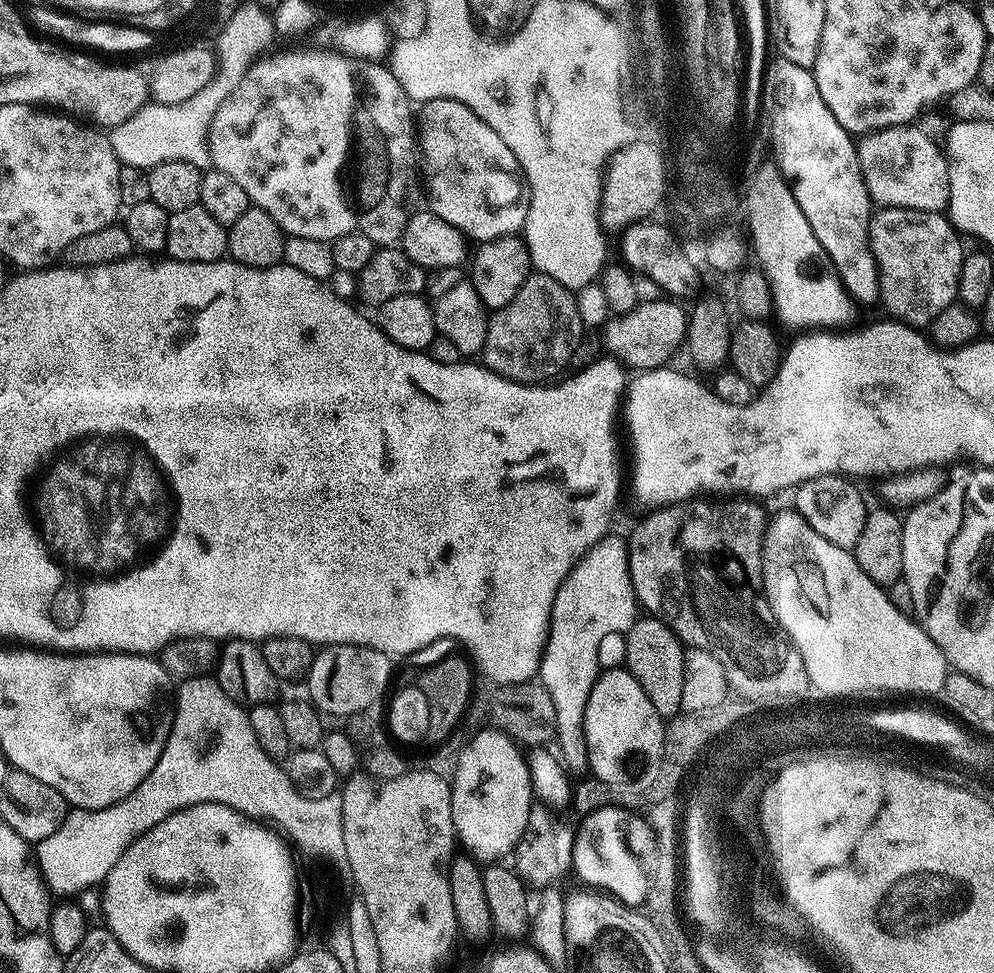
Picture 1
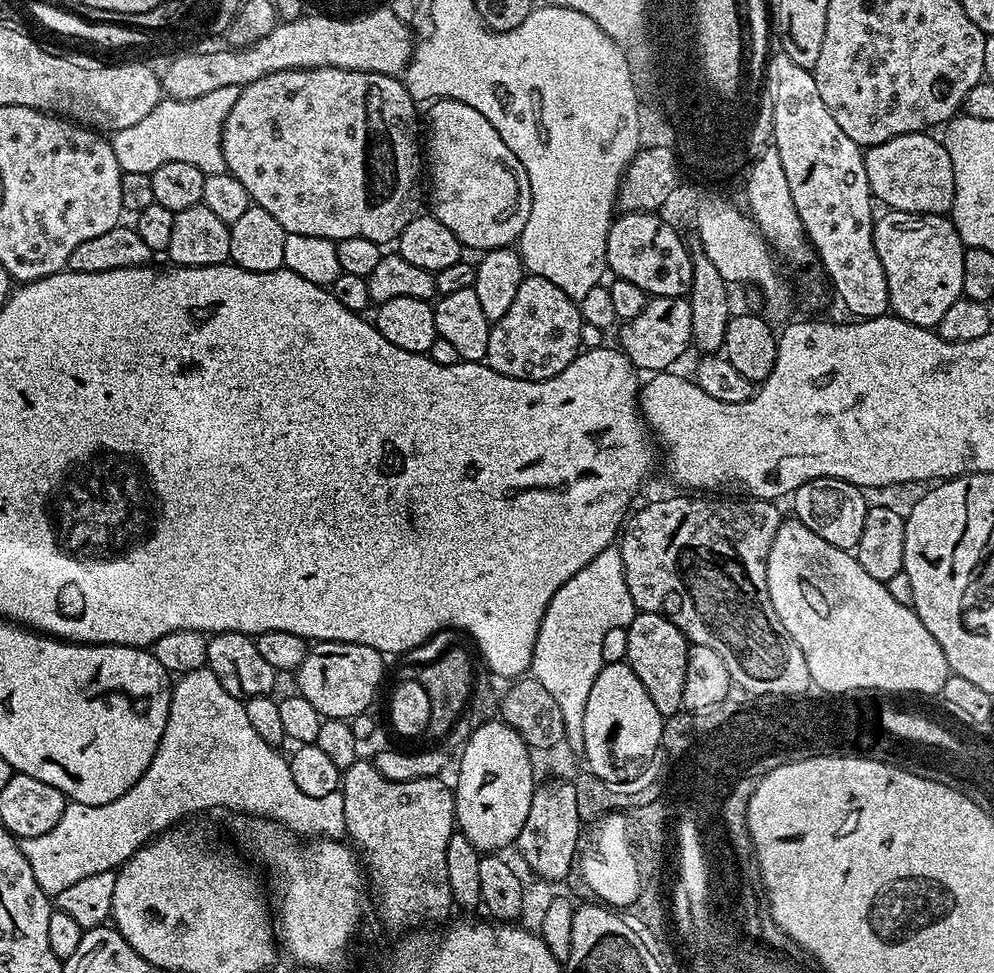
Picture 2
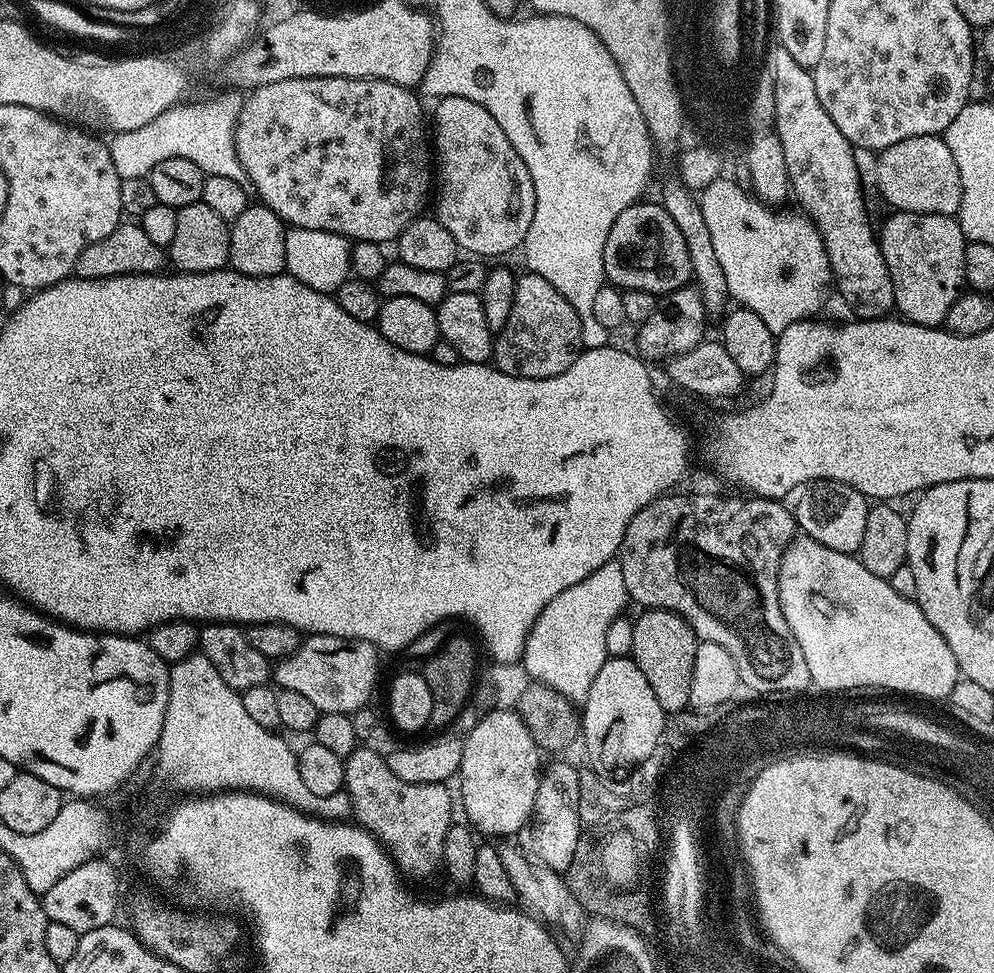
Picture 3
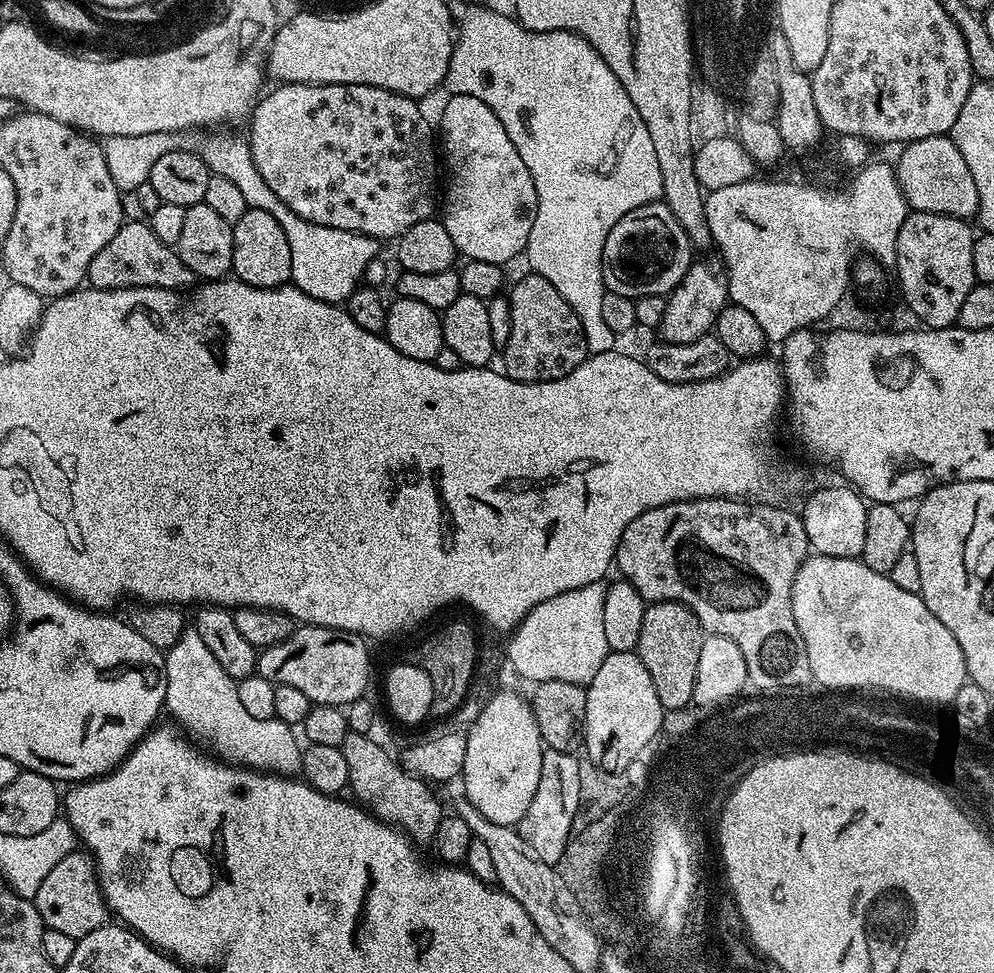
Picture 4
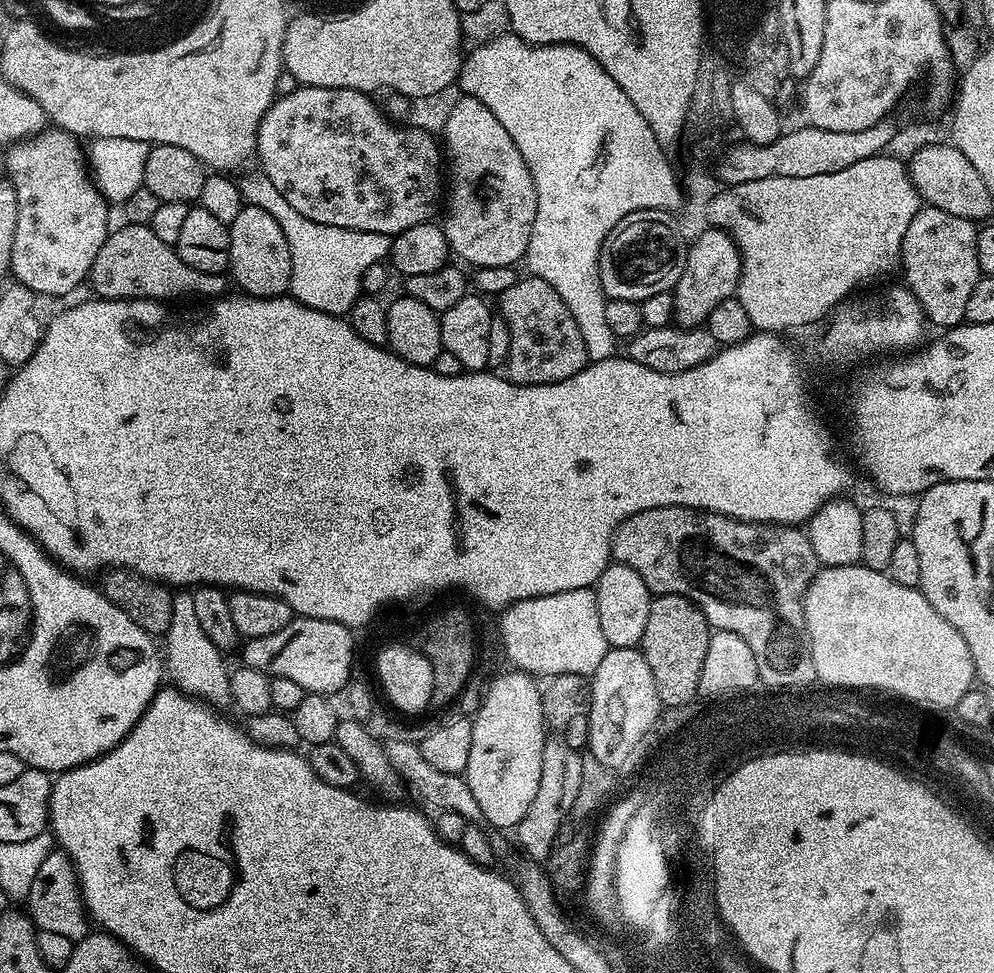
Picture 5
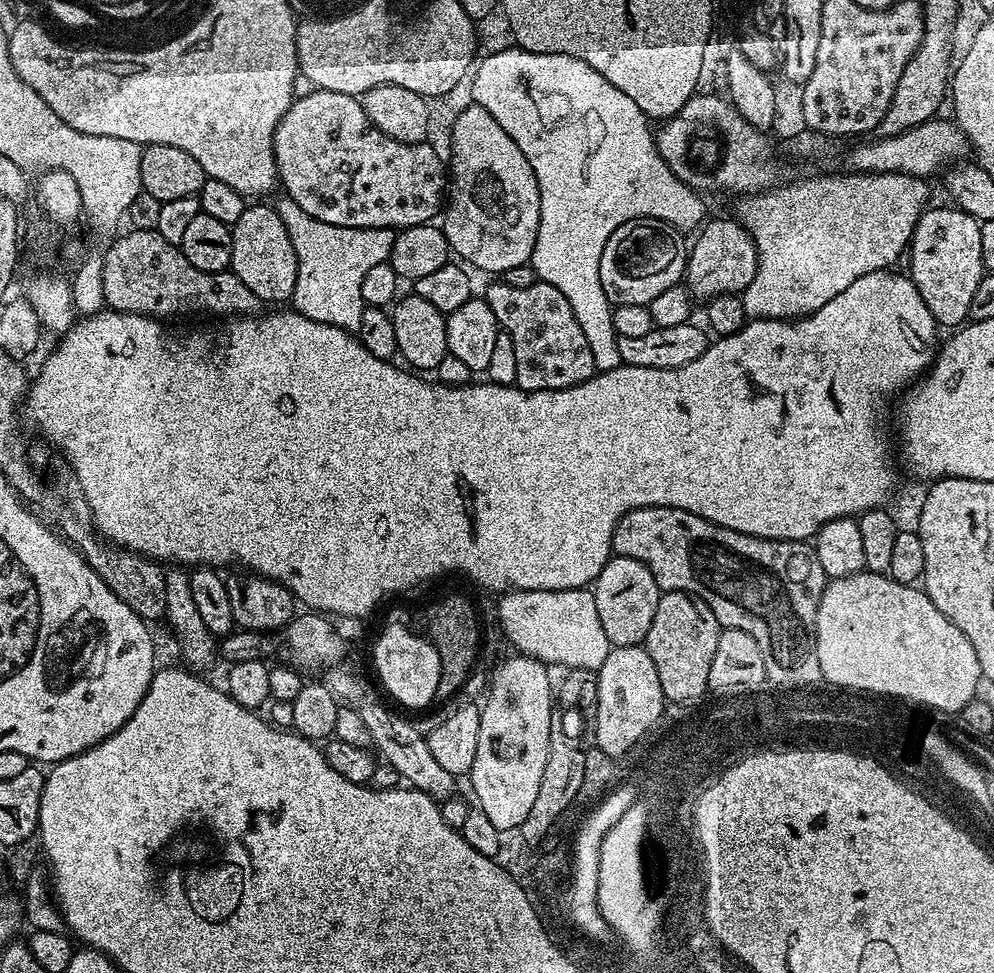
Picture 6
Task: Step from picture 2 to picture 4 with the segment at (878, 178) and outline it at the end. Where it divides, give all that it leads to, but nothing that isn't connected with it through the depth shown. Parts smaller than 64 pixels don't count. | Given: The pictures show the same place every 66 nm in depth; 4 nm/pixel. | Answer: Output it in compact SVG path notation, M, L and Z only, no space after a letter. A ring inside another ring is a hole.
M949 135L909 141L901 152L894 168L896 180L913 211L946 214L959 220L977 215L976 187L974 178L970 178L970 166L966 166L966 158L962 158Z

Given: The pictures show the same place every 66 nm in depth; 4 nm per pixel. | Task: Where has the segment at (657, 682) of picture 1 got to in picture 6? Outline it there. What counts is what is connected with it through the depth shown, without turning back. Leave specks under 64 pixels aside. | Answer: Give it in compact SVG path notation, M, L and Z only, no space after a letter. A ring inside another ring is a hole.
M665 592L654 610L654 622L646 634L643 647L658 670L658 683L662 685L662 694L672 704L685 704L691 700L705 699L709 691L710 666L714 663L714 654L718 651L718 638L722 629L718 618L705 610L686 592Z

